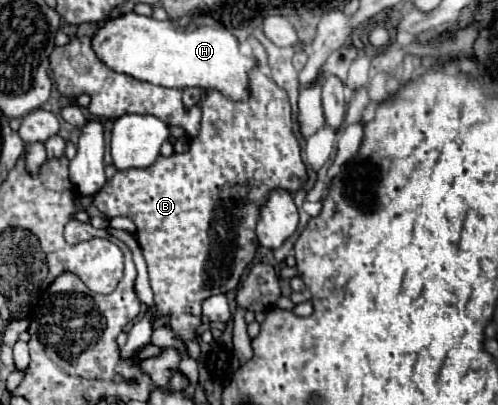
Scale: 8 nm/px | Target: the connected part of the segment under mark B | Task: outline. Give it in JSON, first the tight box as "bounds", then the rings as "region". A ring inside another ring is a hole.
{"bounds":[94,68,308,358],"region":[[[256,68],[248,74],[248,92],[250,98],[236,102],[224,98],[218,90],[212,90],[202,102],[200,134],[190,142],[186,152],[176,152],[168,158],[158,156],[152,166],[142,170],[132,168],[116,172],[94,200],[94,206],[108,218],[130,216],[136,224],[158,316],[170,316],[168,326],[184,338],[192,358],[198,358],[200,354],[194,334],[202,316],[200,304],[212,294],[226,294],[238,286],[244,268],[256,254],[258,242],[254,230],[268,194],[272,190],[296,194],[308,180],[308,172],[300,156],[300,144],[292,132],[292,108],[286,90]]]}

